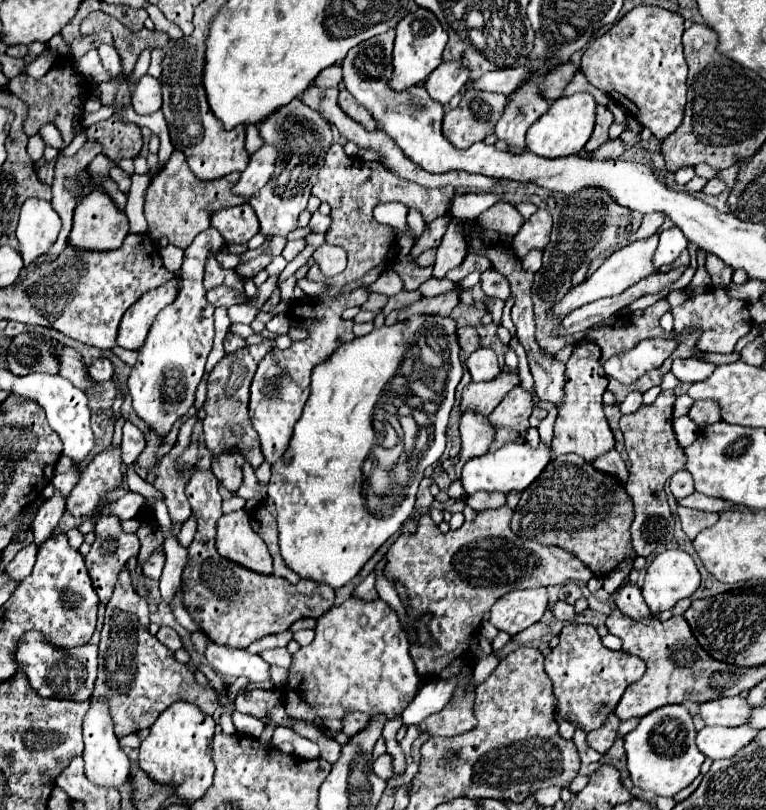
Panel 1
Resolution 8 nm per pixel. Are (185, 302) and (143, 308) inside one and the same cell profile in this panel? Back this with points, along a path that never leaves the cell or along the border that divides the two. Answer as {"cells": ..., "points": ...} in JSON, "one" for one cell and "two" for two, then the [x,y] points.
{"cells":"two","points":[[139,350],[145,343],[150,327],[156,320],[158,313],[176,300],[177,292],[179,292],[180,288],[180,276],[178,273]]}

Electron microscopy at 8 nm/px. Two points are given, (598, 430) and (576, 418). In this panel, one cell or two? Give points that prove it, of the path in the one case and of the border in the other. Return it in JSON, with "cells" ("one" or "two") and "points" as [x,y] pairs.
{"cells":"one","points":[[587,423]]}

